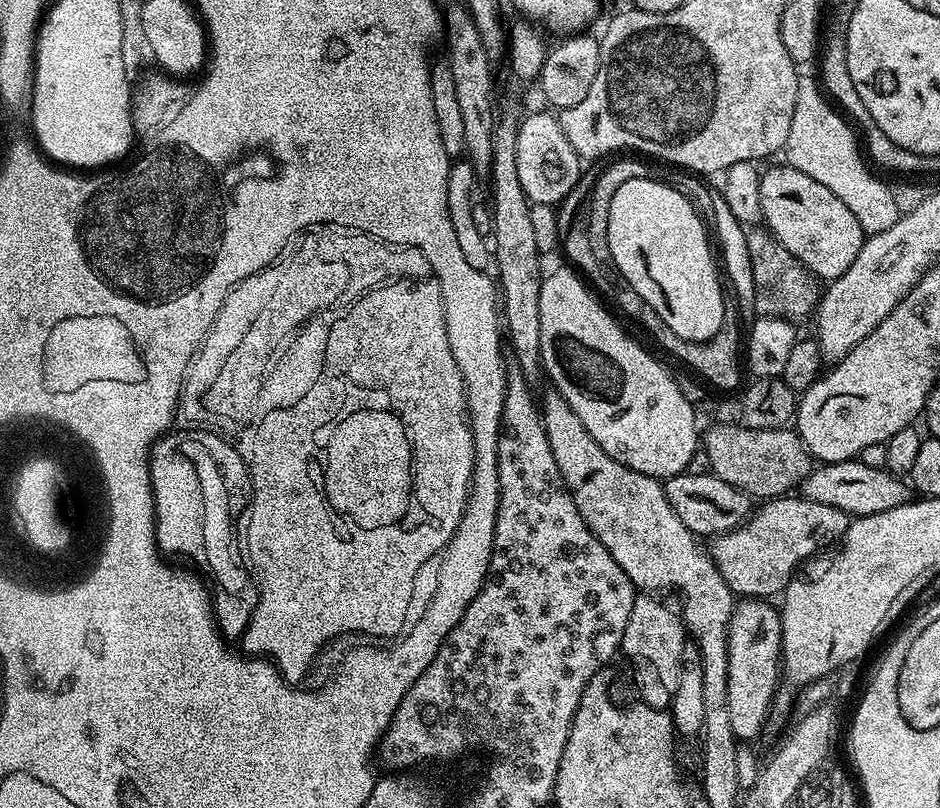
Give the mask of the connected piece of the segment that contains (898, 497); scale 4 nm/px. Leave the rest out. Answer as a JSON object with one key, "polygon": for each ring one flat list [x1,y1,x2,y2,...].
{"polygon":[[858,458,833,464,817,463,811,474,800,483,798,492,808,500,822,502,822,506,834,506,838,510,847,512,852,518,882,514,886,510,894,510,898,506,907,504,910,500,909,485,897,473,866,466]]}

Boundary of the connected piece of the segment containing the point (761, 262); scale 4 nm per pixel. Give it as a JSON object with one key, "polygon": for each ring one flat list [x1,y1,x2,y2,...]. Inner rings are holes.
{"polygon":[[760,226,751,229,748,232,748,253,754,278,754,308,760,316,777,316,783,320,801,322,800,320,806,319,807,316,809,319,815,313,822,295,817,277,808,271,806,265,798,262,798,258,794,258,794,254,790,254,790,250,786,250,786,246,782,246,782,242,778,242,771,232]]}

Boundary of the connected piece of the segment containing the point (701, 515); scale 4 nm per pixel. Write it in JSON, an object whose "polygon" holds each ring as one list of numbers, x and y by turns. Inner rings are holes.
{"polygon":[[685,470,677,476,667,477,663,485,666,502,670,502,682,526,686,526,686,530,690,530,697,538,715,538,734,530,754,511,753,501,745,492,730,486,730,482,722,482,722,478,712,475,711,471,694,474]]}

